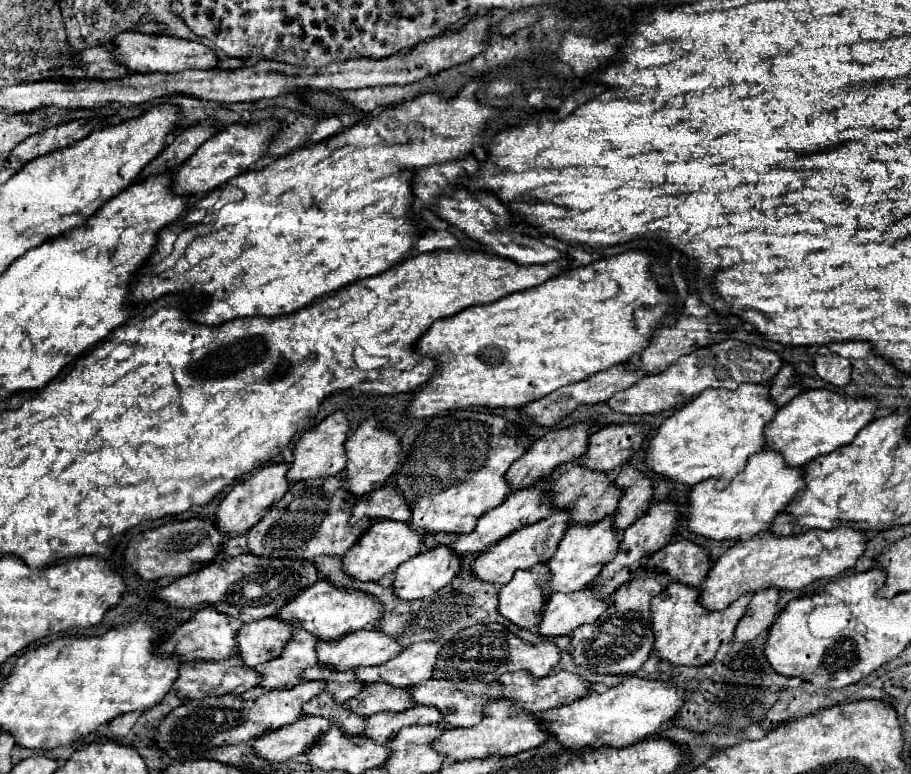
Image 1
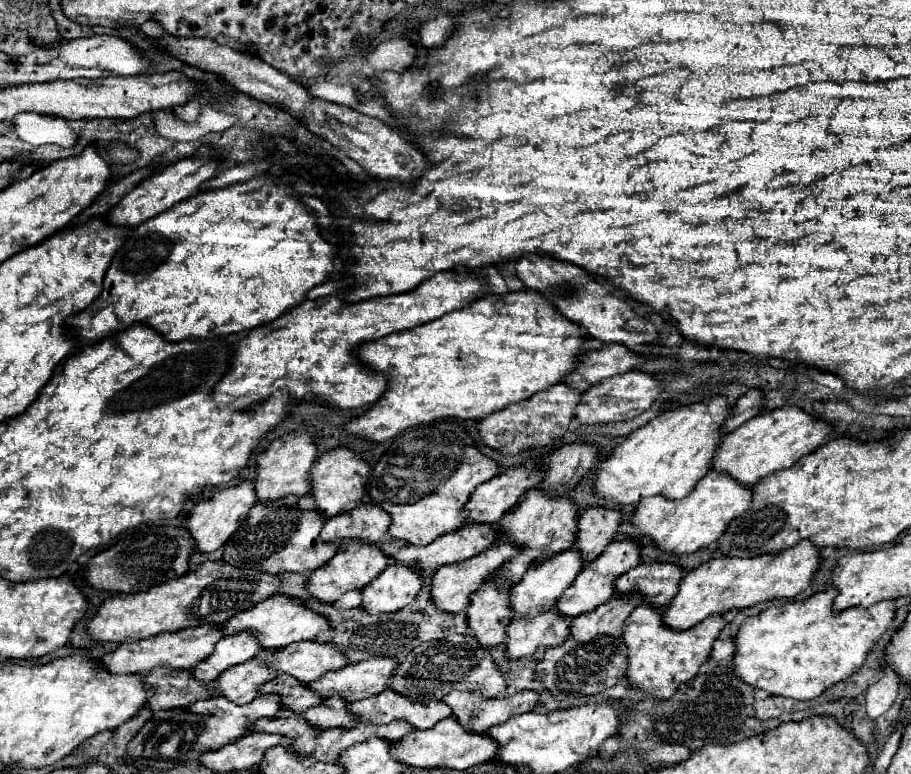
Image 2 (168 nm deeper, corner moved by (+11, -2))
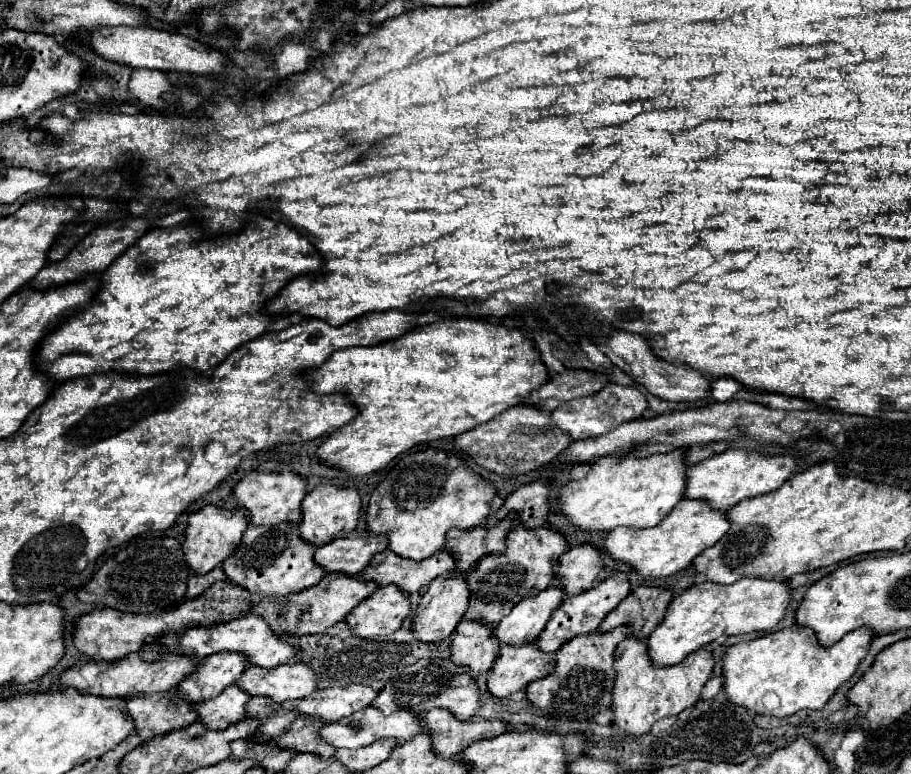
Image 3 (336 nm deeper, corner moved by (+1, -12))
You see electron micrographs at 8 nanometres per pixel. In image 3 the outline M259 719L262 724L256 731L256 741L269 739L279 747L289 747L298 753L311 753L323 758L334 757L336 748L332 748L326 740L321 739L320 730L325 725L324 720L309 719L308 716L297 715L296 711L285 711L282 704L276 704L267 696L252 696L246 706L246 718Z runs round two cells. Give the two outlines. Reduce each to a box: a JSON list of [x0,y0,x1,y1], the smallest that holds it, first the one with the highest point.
[[246,696,296,741],[271,715,336,758]]

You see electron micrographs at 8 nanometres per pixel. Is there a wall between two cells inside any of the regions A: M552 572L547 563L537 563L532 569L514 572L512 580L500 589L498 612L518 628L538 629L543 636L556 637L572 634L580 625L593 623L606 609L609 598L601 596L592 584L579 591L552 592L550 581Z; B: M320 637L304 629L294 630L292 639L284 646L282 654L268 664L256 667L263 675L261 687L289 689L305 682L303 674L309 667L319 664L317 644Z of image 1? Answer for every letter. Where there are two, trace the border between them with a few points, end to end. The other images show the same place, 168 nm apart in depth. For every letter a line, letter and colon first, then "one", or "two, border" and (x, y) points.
A: two, border (553, 592), (545, 602), (538, 628)
B: one

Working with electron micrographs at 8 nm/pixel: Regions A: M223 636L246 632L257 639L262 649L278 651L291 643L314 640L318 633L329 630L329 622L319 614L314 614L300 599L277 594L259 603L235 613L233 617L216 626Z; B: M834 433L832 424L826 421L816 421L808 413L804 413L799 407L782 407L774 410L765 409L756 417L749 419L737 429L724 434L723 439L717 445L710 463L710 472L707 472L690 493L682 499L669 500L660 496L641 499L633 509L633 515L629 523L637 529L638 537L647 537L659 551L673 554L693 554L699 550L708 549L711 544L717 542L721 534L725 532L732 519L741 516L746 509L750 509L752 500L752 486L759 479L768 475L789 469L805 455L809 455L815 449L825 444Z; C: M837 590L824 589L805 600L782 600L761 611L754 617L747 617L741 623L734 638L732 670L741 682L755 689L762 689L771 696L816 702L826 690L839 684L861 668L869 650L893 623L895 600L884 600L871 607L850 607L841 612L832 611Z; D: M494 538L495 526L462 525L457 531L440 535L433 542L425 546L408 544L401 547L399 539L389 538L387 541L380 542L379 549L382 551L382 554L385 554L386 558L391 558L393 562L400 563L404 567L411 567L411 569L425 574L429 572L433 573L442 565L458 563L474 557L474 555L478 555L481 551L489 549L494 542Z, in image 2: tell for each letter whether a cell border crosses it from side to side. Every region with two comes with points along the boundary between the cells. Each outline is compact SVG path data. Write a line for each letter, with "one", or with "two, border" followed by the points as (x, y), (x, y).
A: one
B: two, border (710, 471), (721, 472), (751, 487)
C: one
D: one

